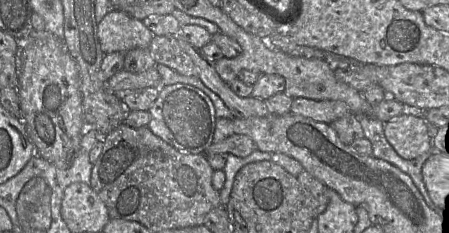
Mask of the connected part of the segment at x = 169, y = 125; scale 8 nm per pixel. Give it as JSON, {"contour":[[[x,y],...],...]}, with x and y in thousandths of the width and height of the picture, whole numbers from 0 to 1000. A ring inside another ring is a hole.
{"contour":[[[405,356],[359,369],[352,416],[330,476],[336,511],[327,545],[403,657],[457,661],[477,614],[479,459],[468,421],[432,369]]]}

